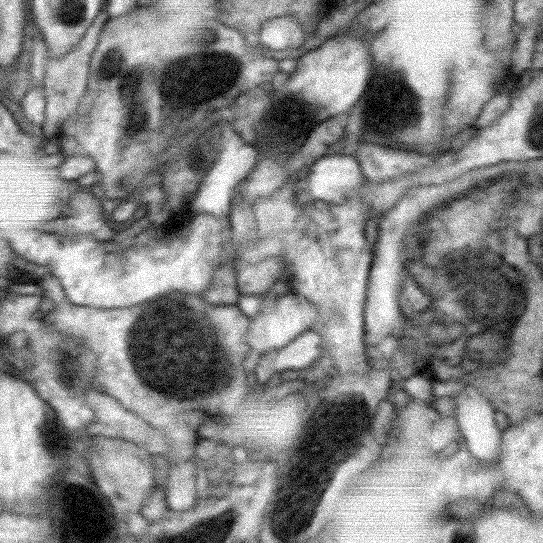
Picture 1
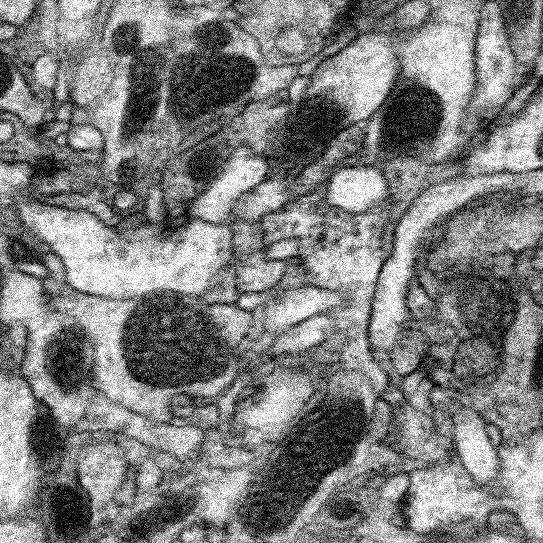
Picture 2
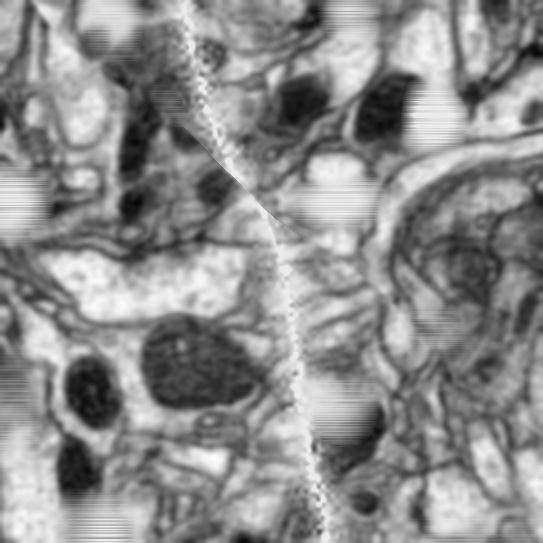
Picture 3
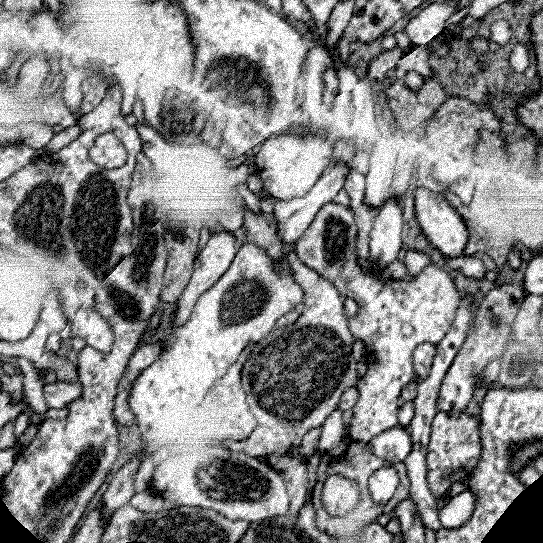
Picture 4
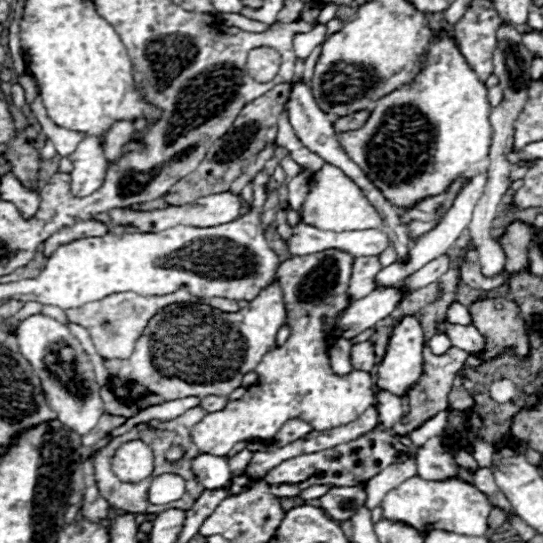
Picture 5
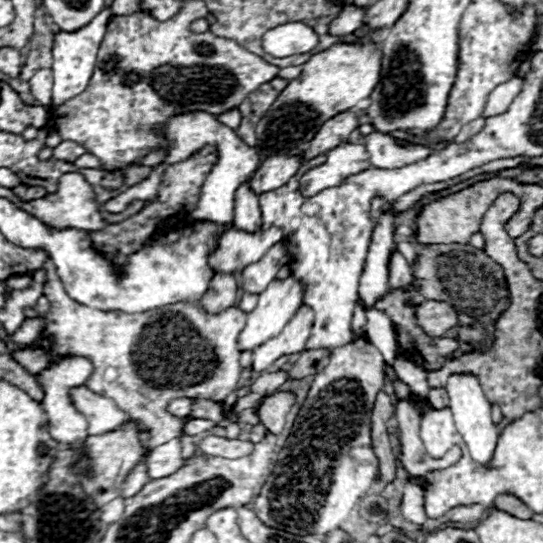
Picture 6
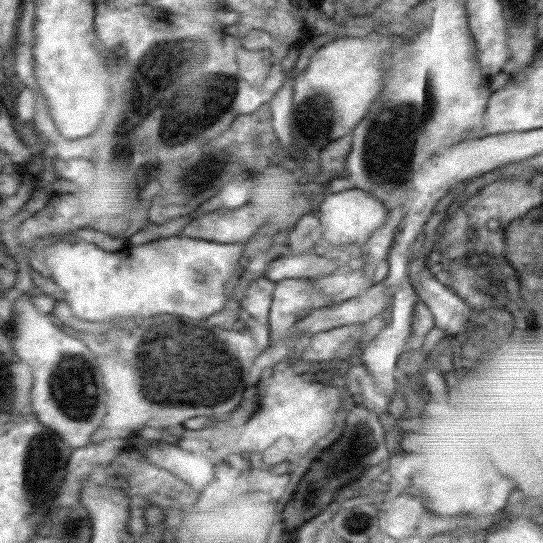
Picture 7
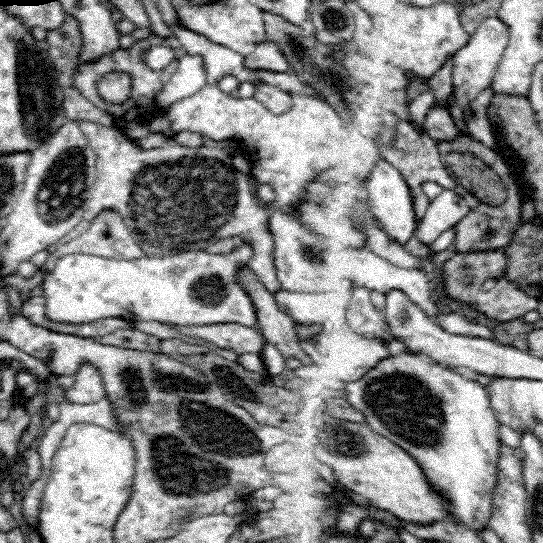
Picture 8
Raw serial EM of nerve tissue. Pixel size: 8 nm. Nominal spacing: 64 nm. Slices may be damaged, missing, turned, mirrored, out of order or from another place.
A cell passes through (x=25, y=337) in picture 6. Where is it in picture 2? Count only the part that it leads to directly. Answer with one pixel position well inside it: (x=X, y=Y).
(x=17, y=334)

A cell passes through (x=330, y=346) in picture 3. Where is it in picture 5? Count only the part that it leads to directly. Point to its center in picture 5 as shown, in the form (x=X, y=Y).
(x=366, y=312)

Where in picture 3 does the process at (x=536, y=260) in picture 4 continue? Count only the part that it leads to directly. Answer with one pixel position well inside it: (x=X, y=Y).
(x=365, y=435)

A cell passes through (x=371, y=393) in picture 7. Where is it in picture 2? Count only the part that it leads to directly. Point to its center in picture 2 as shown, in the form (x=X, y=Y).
(x=343, y=252)

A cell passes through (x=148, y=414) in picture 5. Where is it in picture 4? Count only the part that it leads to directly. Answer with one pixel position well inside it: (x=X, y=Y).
(x=332, y=435)

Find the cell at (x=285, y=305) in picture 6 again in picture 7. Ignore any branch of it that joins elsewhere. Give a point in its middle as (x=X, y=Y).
(x=351, y=313)

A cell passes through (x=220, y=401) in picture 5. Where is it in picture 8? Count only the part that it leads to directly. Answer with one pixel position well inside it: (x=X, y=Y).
(x=194, y=140)

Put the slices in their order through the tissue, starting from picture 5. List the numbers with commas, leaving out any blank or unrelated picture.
5, 4, 8, 7, 3, 2, 1, 6

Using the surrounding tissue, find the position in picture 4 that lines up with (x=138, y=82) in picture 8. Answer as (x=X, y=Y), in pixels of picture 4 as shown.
(x=354, y=480)

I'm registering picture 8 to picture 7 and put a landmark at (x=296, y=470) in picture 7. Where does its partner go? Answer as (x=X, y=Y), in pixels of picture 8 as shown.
(x=284, y=75)

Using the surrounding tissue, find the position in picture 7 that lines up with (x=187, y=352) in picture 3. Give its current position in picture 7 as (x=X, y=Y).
(x=176, y=353)

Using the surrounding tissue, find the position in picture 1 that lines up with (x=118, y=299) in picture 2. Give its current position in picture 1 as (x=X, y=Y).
(x=120, y=306)

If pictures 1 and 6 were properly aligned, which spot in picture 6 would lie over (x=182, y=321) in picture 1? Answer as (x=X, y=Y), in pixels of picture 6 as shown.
(x=183, y=331)

